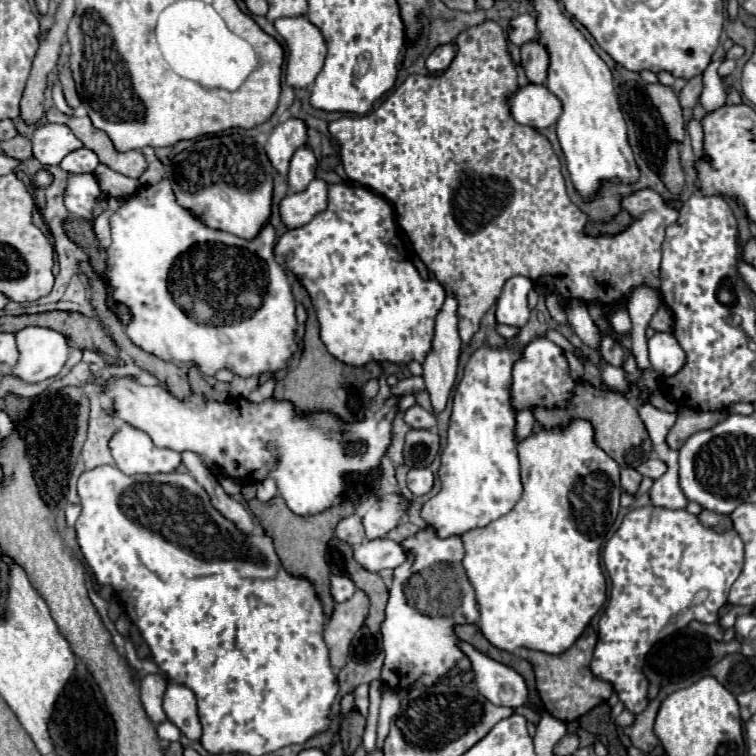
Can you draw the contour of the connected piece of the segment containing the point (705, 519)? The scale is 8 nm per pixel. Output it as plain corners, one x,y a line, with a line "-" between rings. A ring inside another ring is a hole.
701,510
697,514
697,518
699,518
699,522
703,526
707,526
707,528
711,528
715,532
727,532
727,530
733,528
731,518
727,514
719,514
719,512
711,512
711,510

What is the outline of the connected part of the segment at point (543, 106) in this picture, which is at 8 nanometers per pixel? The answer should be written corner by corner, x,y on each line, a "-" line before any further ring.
527,82
525,86
519,86
507,96
507,104
519,124
533,126
537,130
553,126
561,116
561,102
545,84

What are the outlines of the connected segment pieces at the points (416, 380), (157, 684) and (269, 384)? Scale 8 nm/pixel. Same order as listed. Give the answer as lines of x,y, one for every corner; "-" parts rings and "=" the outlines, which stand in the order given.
407,376
399,380
395,386
391,386
391,394
413,394
417,390
425,390
421,376
=
147,674
141,680
141,702
145,706
147,716
153,720
153,724
161,724
167,720
161,708
165,688
167,688
167,680
161,674
=
271,376
269,380
265,380
263,384
259,384
251,394
249,394
249,400
253,400
253,402
261,402
261,400
267,400
271,394
273,394
273,390
275,390
275,378

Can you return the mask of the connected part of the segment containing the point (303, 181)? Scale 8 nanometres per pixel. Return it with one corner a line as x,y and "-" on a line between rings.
309,144
301,146
291,158
291,166
289,166
289,174
287,174
289,188
293,192
305,190
307,184
315,178
315,168
317,168
317,158
315,158
311,146

